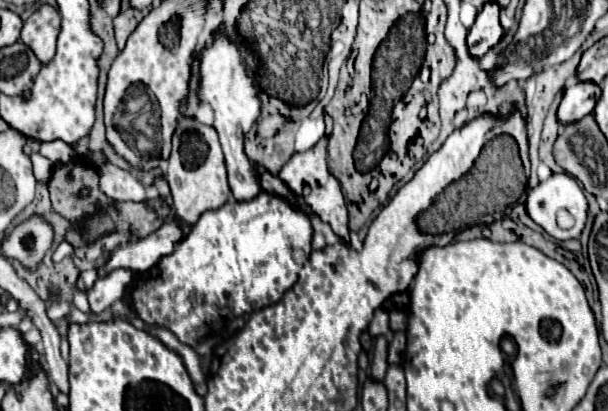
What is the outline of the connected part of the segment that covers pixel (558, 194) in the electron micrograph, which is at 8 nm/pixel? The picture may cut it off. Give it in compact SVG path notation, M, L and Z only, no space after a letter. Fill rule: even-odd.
M553 173L547 181L539 183L535 189L531 189L525 205L527 205L529 217L531 217L537 225L541 225L551 237L561 239L561 241L579 237L581 231L583 231L583 227L585 227L585 221L587 221L587 199L585 199L585 195L583 195L583 189L579 187L577 179L571 177L571 175L567 175L567 173ZM559 209L567 209L567 211L575 217L575 227L573 227L573 229L563 231L563 229L557 227L557 223L555 223L555 213L557 213Z

